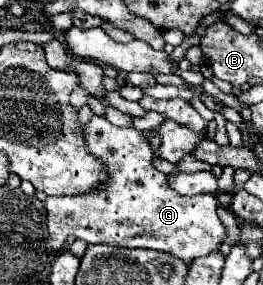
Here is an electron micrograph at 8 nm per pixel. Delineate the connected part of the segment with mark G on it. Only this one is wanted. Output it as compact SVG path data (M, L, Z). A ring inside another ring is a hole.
M92 117L84 127L86 147L104 159L110 169L110 183L102 185L100 189L76 195L76 197L46 197L46 211L48 211L48 237L44 247L48 251L60 251L66 243L68 235L84 239L86 243L106 243L116 247L140 247L140 249L156 249L164 253L172 253L182 261L192 261L198 257L206 257L212 251L218 251L220 245L226 241L228 231L220 223L216 215L216 197L210 193L204 195L178 195L168 183L166 175L156 171L152 165L152 149L146 143L146 137L130 127L116 127L104 117Z

